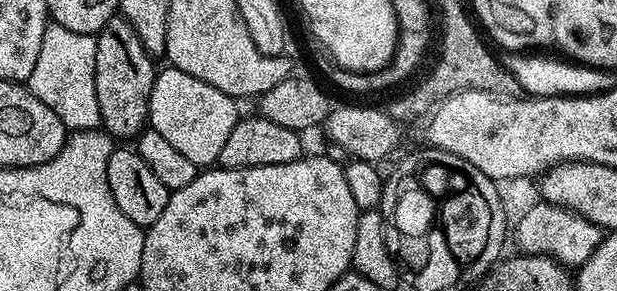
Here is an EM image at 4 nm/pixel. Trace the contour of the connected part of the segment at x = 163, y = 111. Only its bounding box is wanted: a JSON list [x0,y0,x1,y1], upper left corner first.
[148,66,237,166]

